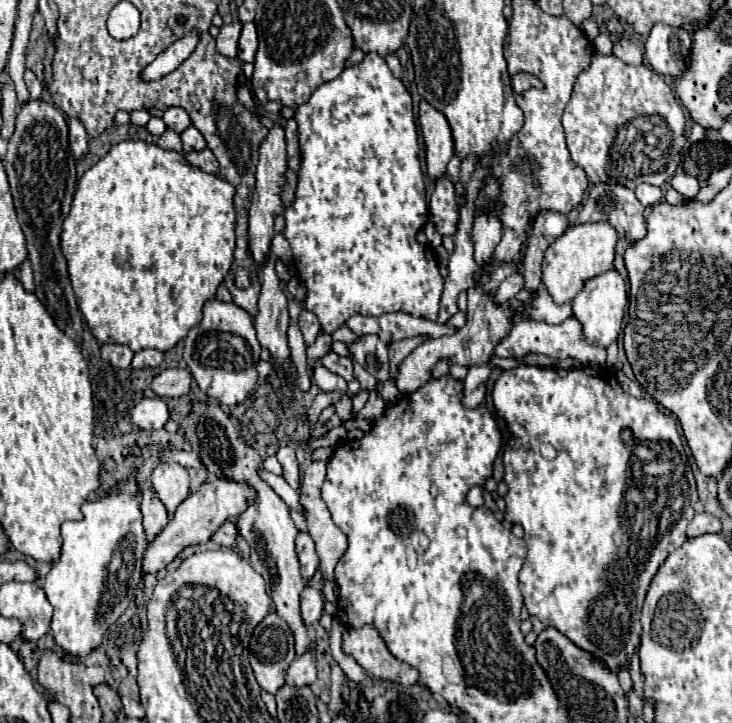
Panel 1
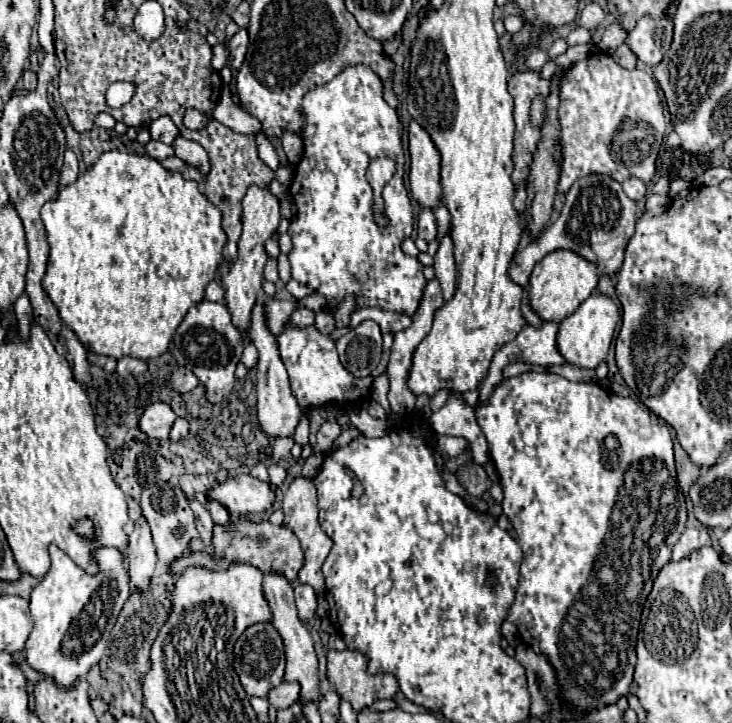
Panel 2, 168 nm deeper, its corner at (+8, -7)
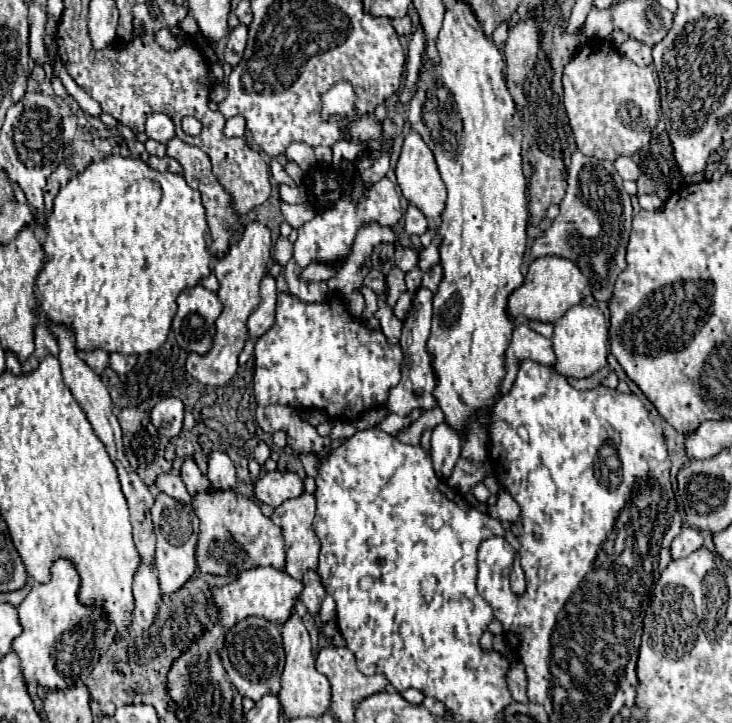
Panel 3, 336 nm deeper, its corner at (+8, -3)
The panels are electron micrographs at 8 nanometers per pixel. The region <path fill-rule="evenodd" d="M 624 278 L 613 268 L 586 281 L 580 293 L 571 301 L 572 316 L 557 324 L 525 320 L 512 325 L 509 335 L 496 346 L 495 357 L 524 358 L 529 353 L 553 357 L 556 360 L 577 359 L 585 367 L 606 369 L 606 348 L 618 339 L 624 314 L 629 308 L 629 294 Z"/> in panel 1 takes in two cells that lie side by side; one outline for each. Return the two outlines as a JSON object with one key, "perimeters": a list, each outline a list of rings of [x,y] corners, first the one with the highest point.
{"perimeters":[[[[613,268],[586,281],[580,293],[571,301],[572,316],[580,322],[584,340],[596,348],[606,348],[618,339],[624,314],[629,308],[629,294],[624,278]]],[[[574,316],[567,317],[557,324],[549,324],[542,321],[525,320],[512,325],[509,335],[496,346],[495,357],[500,358],[524,358],[528,354],[539,354],[553,357],[556,360],[577,359],[585,367],[606,369],[605,360],[607,352],[603,348],[596,348],[584,340],[580,322]]]]}

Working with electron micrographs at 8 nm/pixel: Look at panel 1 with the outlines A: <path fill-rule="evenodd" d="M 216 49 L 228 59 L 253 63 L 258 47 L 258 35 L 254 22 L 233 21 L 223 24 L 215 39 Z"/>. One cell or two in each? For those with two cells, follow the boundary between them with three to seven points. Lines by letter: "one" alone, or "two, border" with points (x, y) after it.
A: two, border (243, 24), (237, 42), (237, 57)

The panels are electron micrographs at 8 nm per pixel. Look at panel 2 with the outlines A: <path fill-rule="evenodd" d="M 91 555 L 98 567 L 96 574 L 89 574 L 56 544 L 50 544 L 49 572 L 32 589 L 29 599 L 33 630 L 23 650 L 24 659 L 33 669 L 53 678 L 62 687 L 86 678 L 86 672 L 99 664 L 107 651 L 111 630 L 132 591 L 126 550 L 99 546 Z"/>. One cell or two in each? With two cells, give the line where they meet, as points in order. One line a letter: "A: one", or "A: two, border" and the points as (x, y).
A: one

